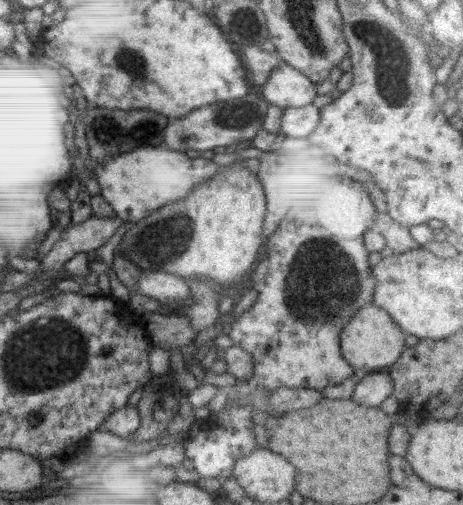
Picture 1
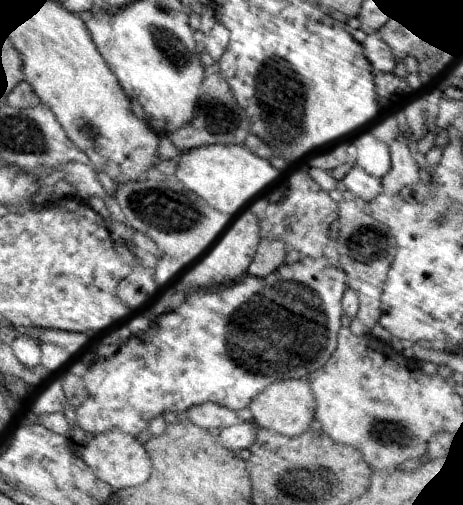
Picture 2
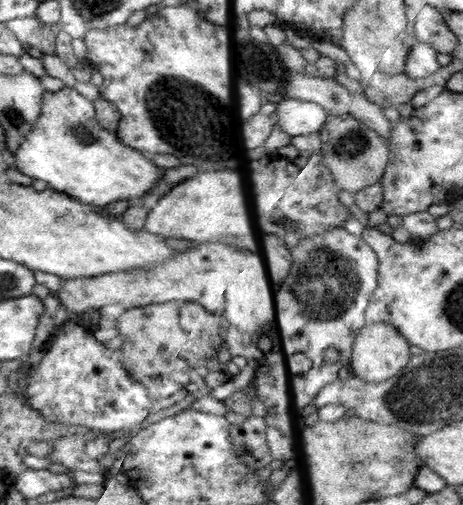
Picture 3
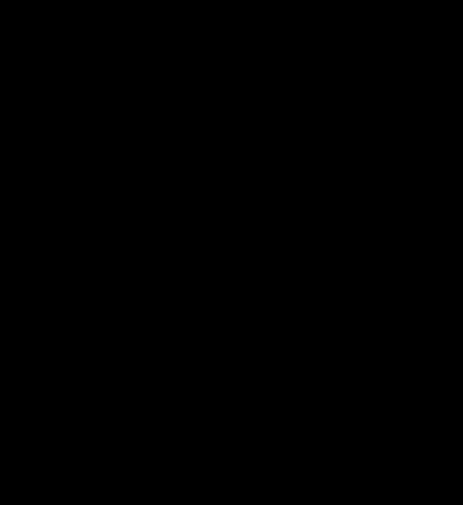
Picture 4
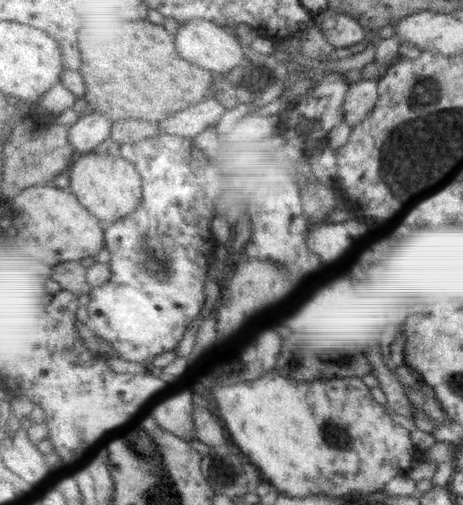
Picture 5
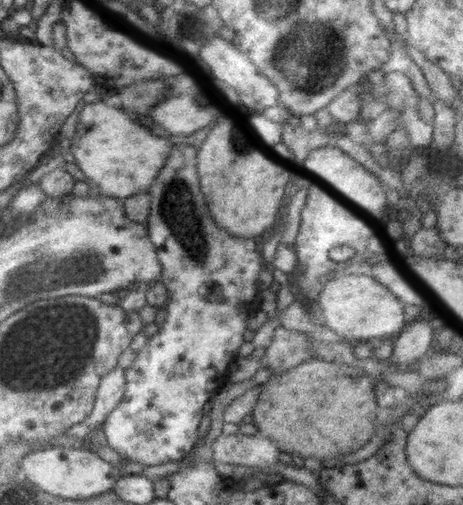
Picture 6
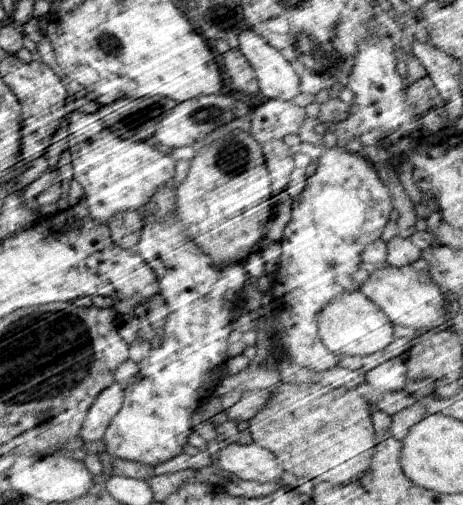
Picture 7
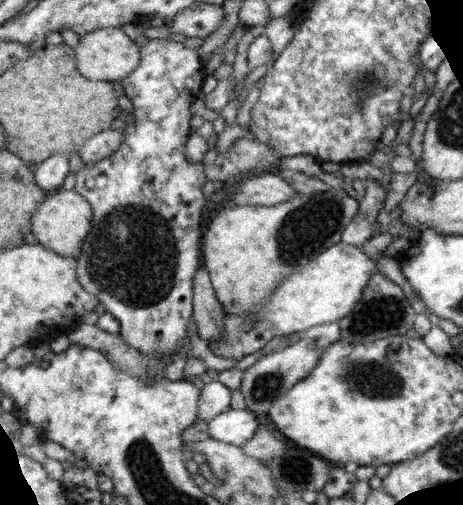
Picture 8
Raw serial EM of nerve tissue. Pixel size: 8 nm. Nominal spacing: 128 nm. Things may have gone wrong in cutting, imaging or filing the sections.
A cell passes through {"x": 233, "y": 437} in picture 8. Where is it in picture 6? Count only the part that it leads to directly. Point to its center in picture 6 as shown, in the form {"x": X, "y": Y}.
{"x": 257, "y": 94}

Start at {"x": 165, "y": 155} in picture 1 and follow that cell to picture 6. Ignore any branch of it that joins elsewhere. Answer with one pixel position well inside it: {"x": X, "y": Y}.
{"x": 116, "y": 153}

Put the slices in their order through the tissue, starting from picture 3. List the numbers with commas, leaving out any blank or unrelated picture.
3, 2, 8, 1, 5, 7, 6

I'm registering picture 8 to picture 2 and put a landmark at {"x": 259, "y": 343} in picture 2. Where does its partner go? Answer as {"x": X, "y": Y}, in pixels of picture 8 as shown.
{"x": 128, "y": 230}

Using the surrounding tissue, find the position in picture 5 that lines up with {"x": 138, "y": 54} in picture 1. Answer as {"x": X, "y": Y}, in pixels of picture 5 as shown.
{"x": 315, "y": 431}

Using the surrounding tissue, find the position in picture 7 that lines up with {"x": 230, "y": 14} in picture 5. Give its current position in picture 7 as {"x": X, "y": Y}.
{"x": 237, "y": 502}

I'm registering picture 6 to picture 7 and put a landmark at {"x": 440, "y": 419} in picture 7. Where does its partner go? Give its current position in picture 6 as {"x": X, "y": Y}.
{"x": 452, "y": 407}

